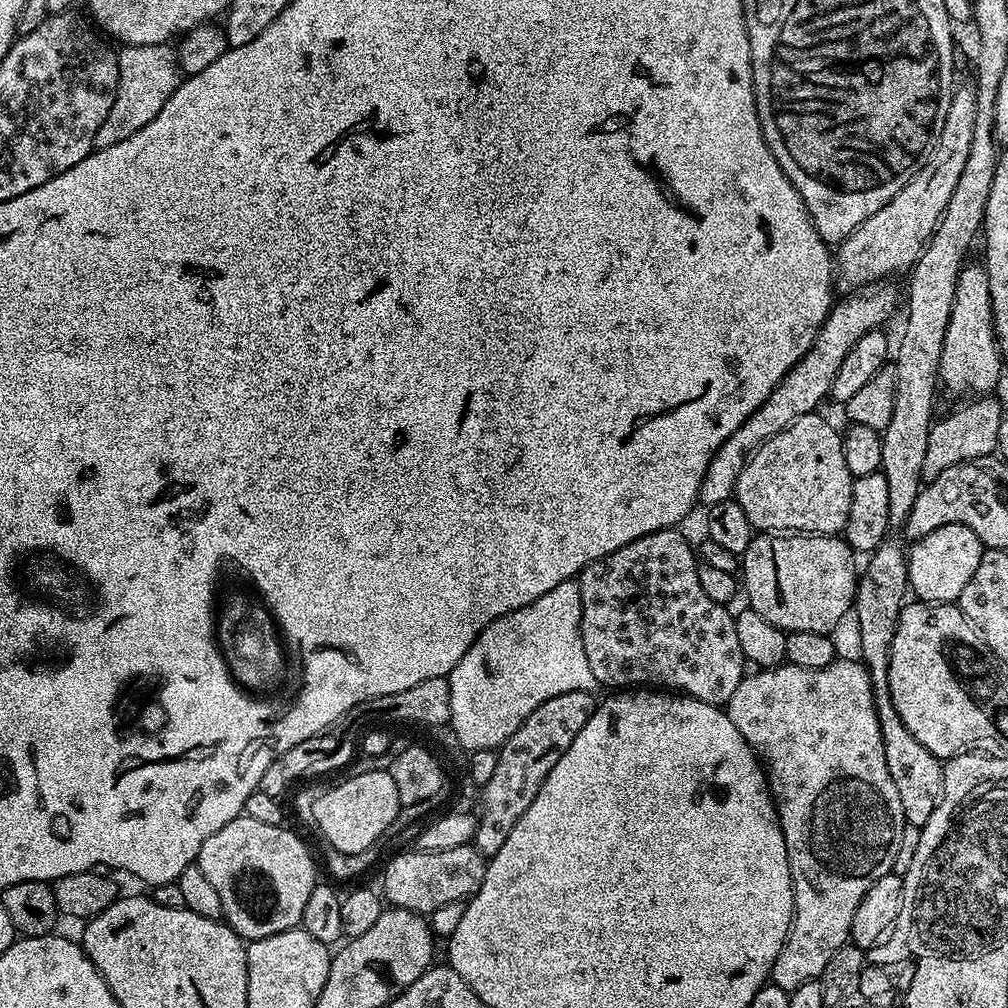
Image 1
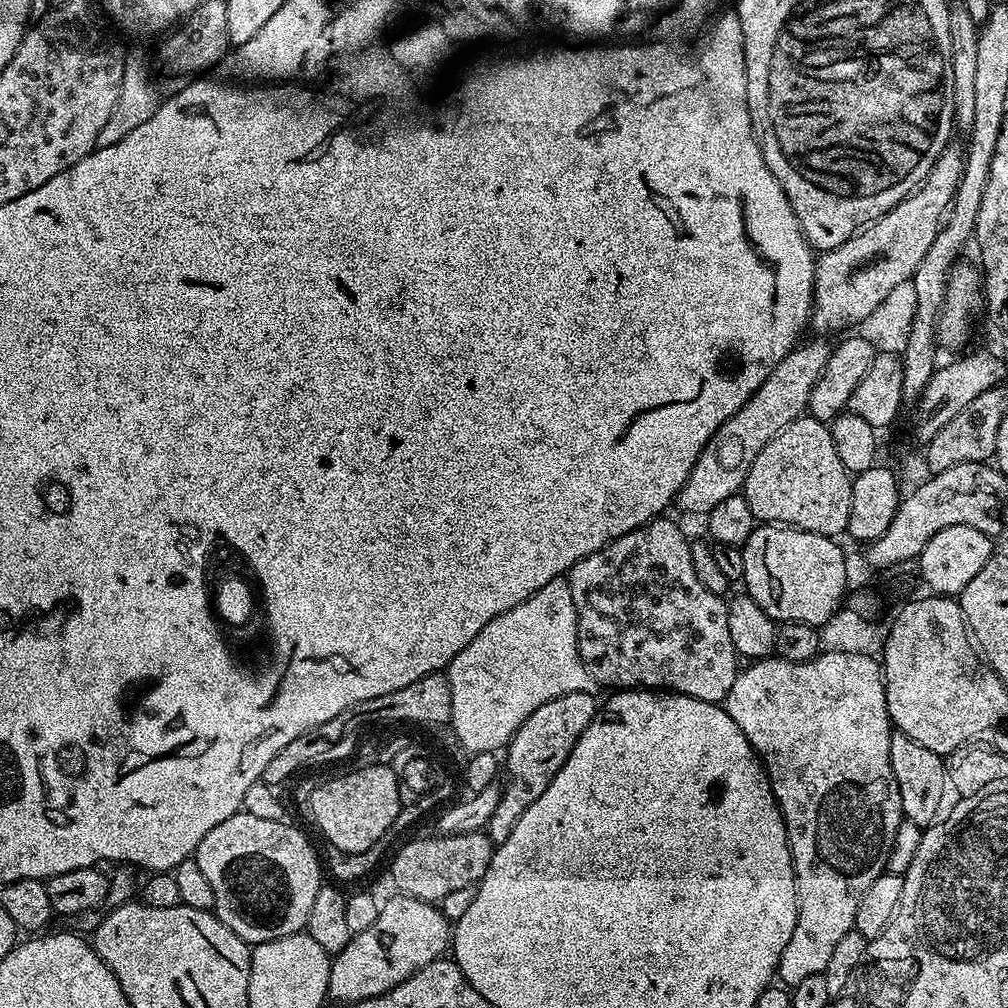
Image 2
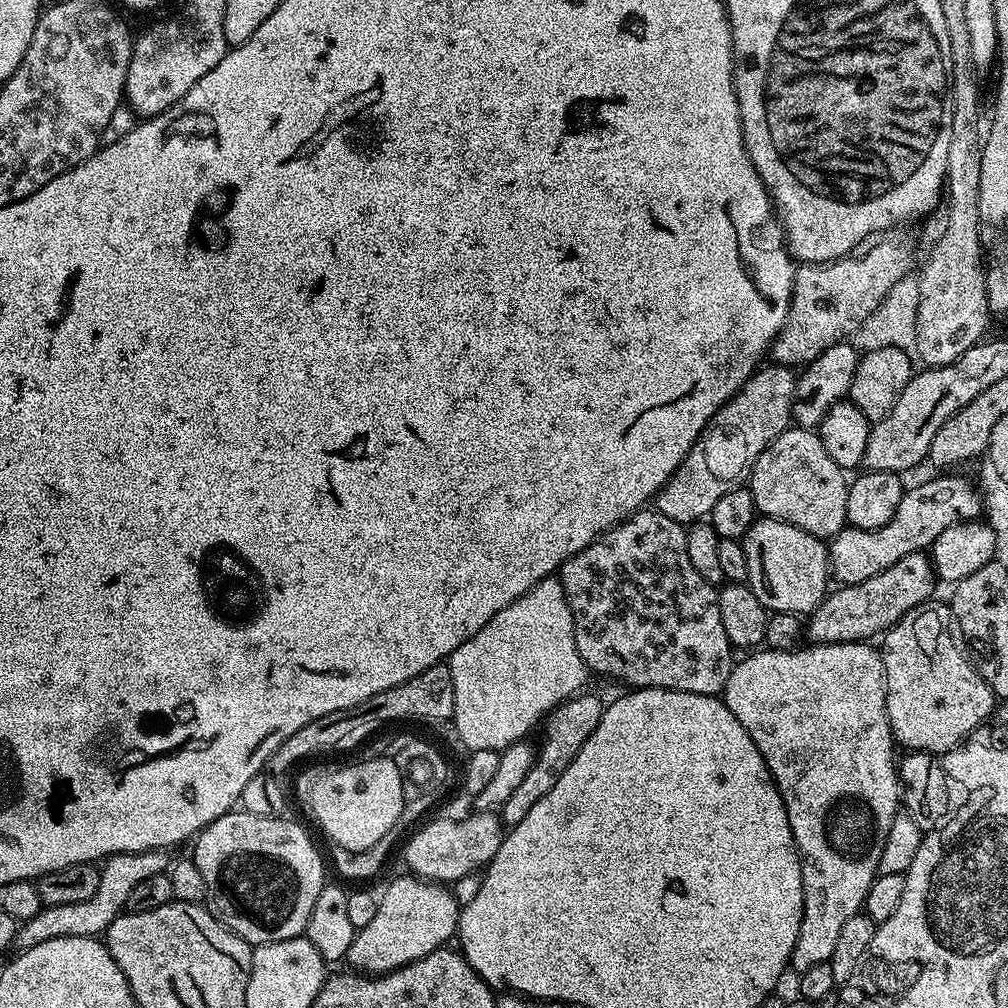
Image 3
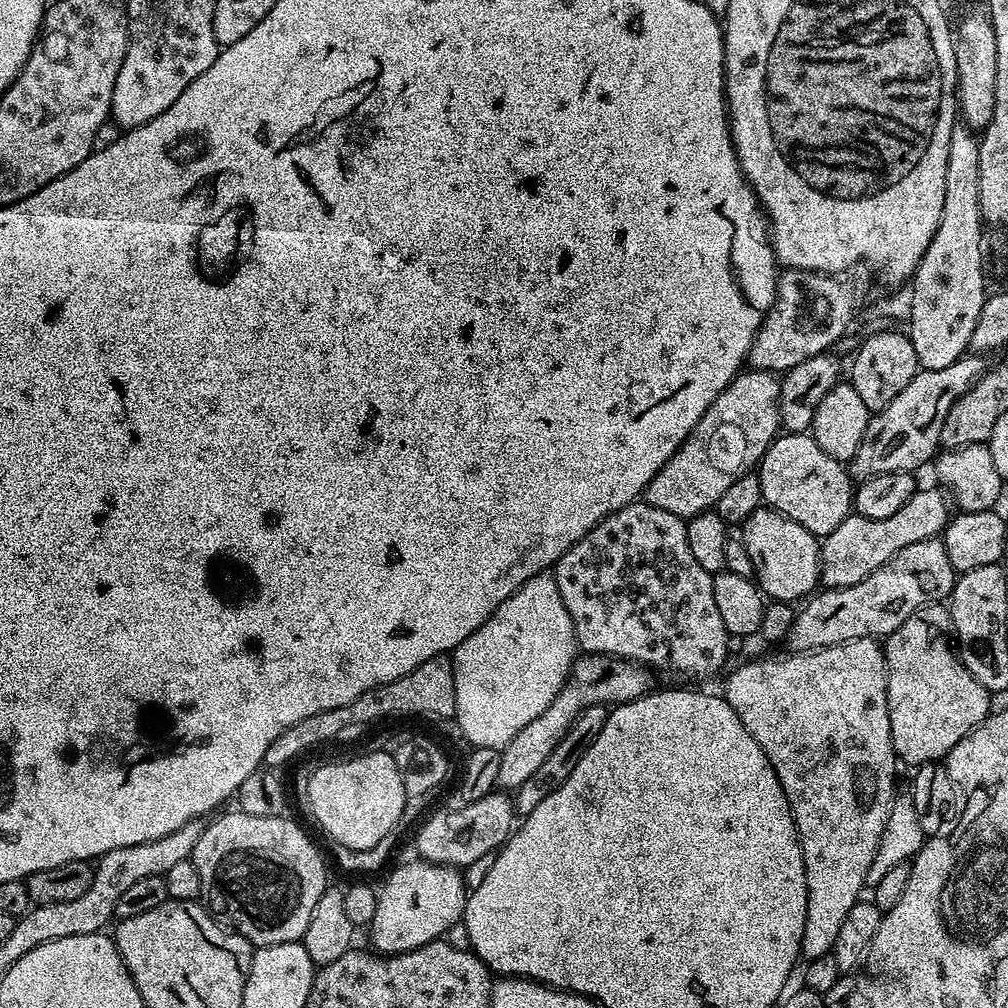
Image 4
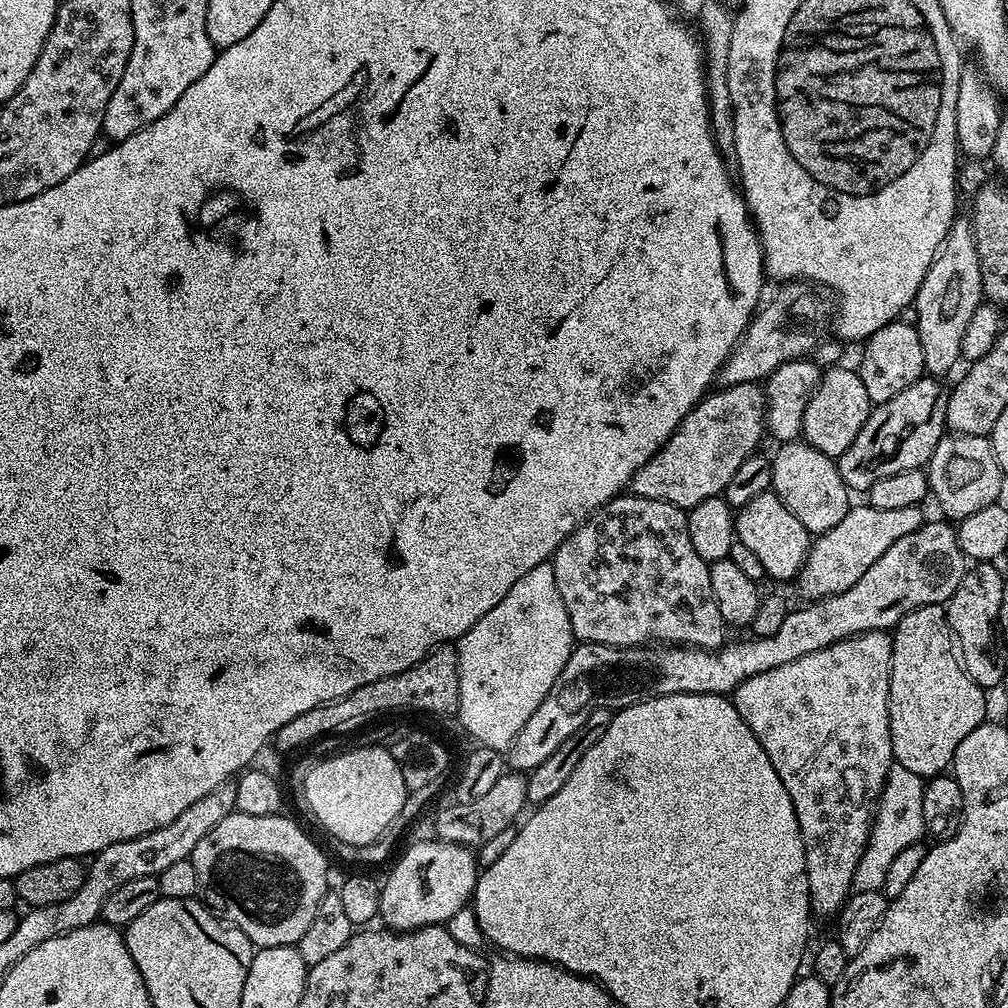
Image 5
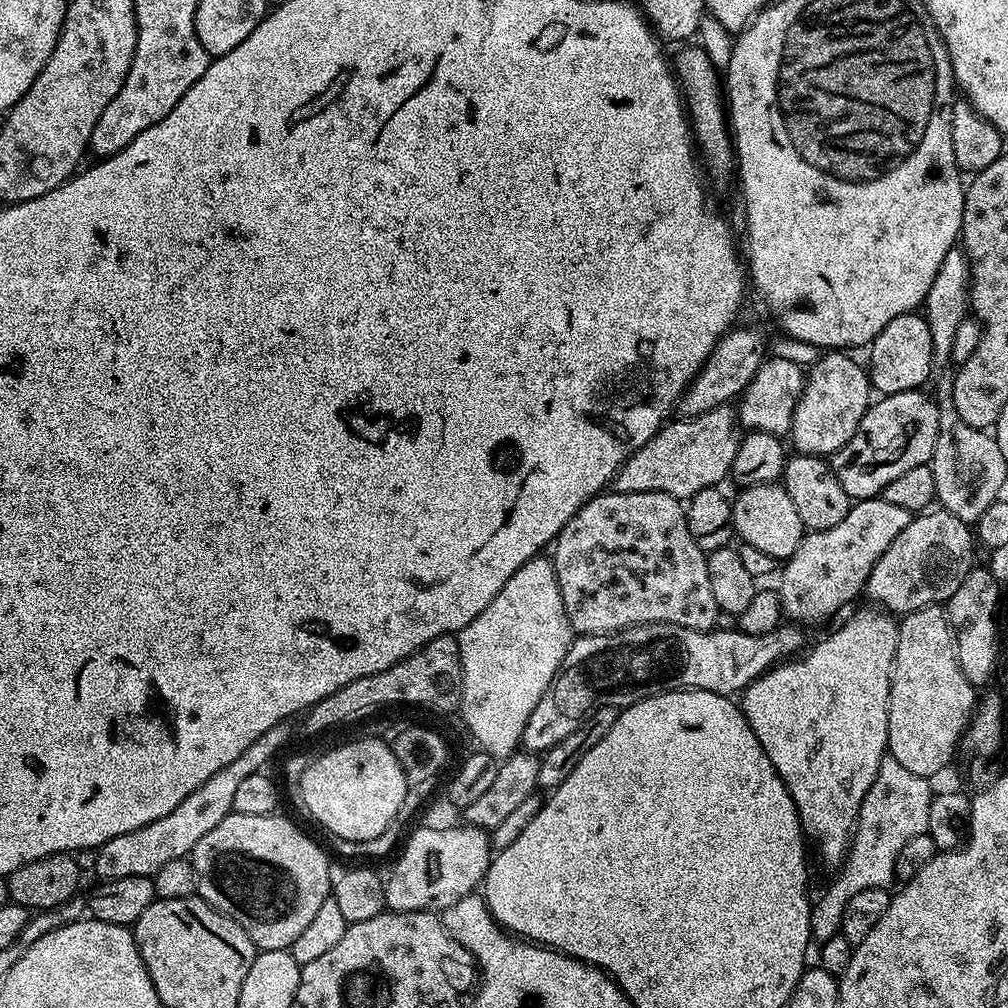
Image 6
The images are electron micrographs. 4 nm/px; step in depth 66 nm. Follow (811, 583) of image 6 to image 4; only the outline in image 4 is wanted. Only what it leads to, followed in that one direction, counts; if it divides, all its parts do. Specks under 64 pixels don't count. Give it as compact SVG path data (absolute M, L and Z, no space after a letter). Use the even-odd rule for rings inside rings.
M939 487L917 490L890 518L866 518L855 514L848 516L838 530L823 537L820 544L820 580L824 588L845 588L862 582L874 570L878 570L898 550L906 550L914 542L939 537L949 522L950 500Z

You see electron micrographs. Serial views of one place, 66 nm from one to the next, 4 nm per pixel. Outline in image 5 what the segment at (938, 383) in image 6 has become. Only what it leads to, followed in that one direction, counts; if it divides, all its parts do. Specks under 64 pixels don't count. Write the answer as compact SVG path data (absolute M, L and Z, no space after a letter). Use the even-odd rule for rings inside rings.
M960 216L951 224L914 301L914 323L921 339L925 371L931 377L942 378L961 359L962 337L971 315L983 301L983 291L972 223L967 217Z

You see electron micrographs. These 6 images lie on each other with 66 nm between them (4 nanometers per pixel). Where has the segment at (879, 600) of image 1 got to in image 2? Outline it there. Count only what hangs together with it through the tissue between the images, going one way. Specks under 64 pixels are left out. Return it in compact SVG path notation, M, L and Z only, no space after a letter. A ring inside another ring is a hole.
M893 731L890 766L894 770L894 782L898 782L905 820L914 822L923 830L950 818L961 795L950 778L945 757L934 754L934 750L926 750L926 746L918 746L914 738L906 738L901 732Z

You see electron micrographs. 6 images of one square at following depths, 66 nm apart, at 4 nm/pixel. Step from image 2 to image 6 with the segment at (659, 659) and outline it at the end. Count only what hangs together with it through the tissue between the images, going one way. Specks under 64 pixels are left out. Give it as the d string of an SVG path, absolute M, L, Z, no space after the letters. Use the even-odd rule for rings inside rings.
M601 492L599 496L590 498L590 502L586 502L574 518L562 526L556 535L550 559L558 578L558 590L562 590L562 606L573 633L593 636L654 622L686 626L699 632L710 632L716 628L721 610L710 591L708 558L698 542L690 538L688 513L685 505L675 496L661 492Z

